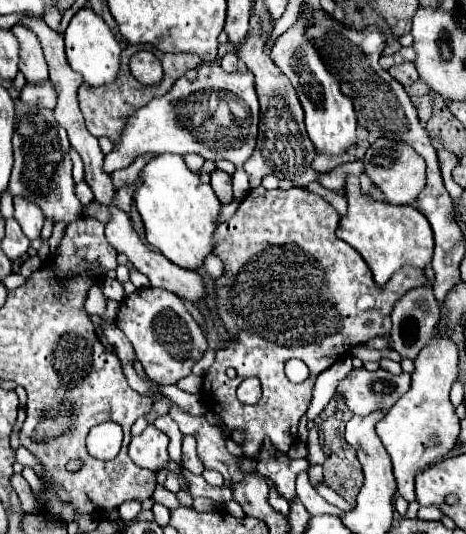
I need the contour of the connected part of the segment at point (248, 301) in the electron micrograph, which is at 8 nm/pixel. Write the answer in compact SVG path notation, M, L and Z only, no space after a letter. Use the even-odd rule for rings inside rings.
M257 187L245 195L235 215L215 229L213 253L225 265L225 273L215 279L215 303L217 315L227 333L233 335L233 341L229 347L215 353L215 363L203 377L201 399L209 411L217 411L231 433L239 431L243 435L239 445L243 455L249 459L259 457L265 439L269 439L279 453L287 453L297 443L297 423L309 407L315 377L345 357L355 345L363 345L373 337L389 335L389 315L395 301L399 301L409 289L423 287L427 283L425 273L403 269L403 273L395 273L383 289L377 289L363 257L335 235L337 225L337 211L315 193L297 187L287 191ZM293 357L305 361L309 367L309 377L297 385L283 373L283 363ZM227 367L237 371L235 379L227 379ZM247 377L257 377L261 381L263 397L255 405L243 405L235 397L237 385Z

